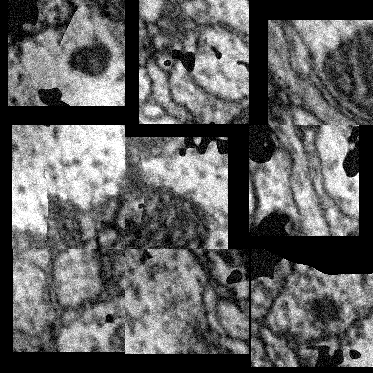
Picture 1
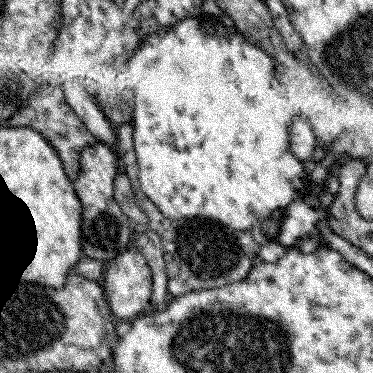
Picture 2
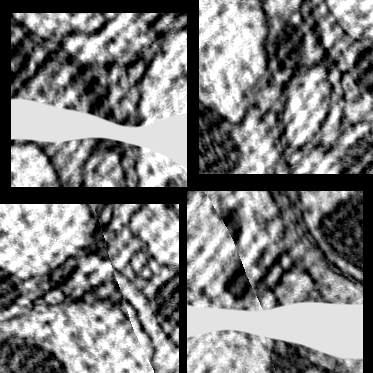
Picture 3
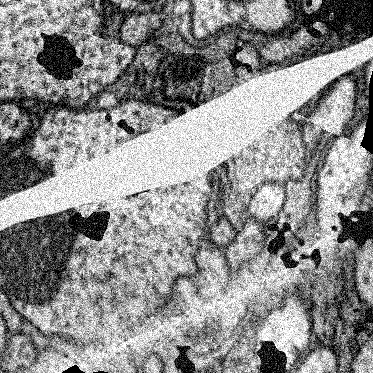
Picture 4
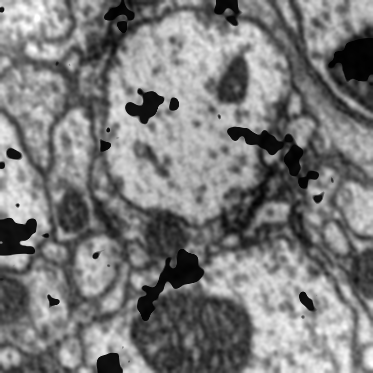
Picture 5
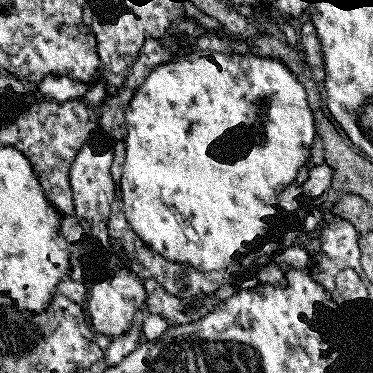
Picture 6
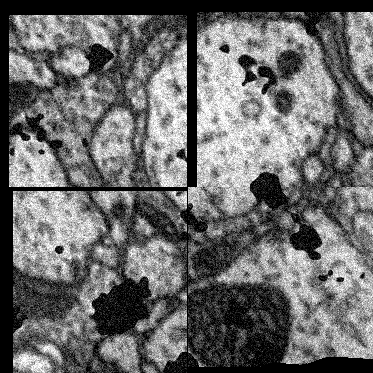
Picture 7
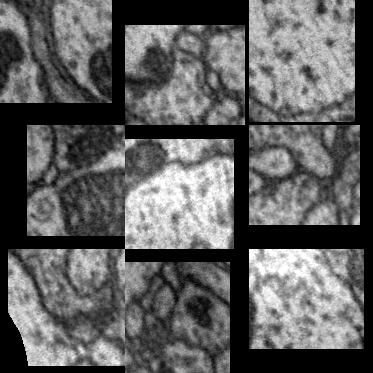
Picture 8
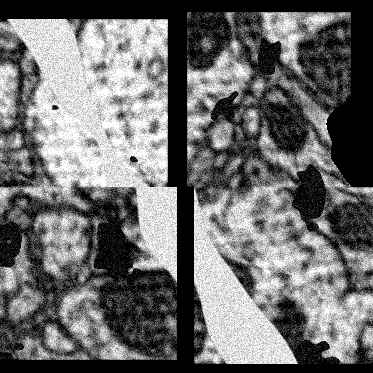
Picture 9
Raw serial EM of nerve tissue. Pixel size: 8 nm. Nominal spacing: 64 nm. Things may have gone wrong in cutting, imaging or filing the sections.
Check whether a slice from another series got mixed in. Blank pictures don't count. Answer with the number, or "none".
4

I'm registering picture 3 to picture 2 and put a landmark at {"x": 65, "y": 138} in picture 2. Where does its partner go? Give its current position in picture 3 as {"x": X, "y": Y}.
{"x": 68, "y": 153}

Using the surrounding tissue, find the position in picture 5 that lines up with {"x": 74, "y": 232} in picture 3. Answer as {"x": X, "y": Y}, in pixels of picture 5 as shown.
{"x": 248, "y": 171}

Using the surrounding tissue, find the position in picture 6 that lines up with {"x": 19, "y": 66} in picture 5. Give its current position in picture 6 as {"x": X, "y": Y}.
{"x": 41, "y": 102}

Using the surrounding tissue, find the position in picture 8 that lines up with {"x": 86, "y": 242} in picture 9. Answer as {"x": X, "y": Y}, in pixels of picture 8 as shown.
{"x": 52, "y": 146}

